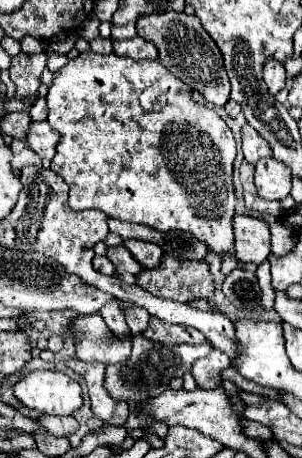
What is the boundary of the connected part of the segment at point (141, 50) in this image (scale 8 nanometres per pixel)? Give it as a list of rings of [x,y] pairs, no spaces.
[[[140,36],[126,38],[126,40],[112,40],[114,42],[114,54],[122,58],[132,58],[132,60],[156,60],[156,46]]]

